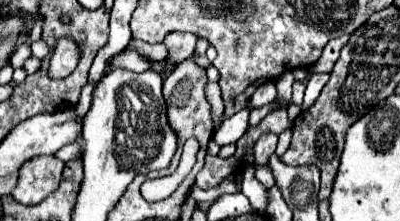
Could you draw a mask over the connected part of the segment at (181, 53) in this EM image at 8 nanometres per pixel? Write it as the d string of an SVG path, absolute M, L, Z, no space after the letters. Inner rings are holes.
M169 33L165 37L165 45L169 49L169 59L167 63L177 65L185 59L189 59L195 53L195 45L197 45L197 35L193 33Z

